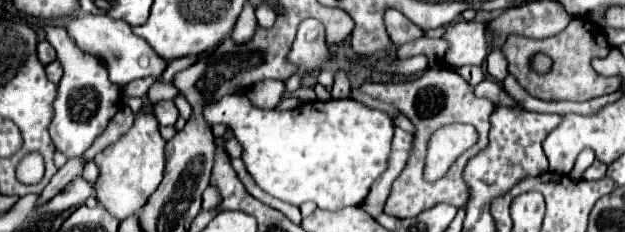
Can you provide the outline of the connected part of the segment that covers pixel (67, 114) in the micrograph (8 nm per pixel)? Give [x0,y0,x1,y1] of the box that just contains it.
[46,26,122,158]

